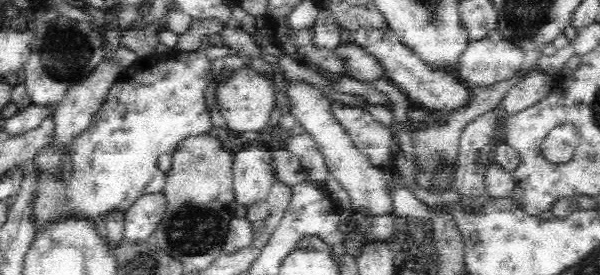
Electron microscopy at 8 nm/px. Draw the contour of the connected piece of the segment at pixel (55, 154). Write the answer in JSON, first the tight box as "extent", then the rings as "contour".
{"extent":[33,48,215,232],"contour":[[[159,48],[155,54],[139,57],[134,64],[123,69],[123,72],[119,74],[117,82],[115,82],[115,85],[109,90],[106,100],[100,106],[91,124],[87,127],[87,130],[85,130],[79,138],[75,138],[75,140],[71,142],[71,146],[69,146],[67,152],[64,152],[64,150],[60,152],[60,148],[56,148],[56,146],[52,146],[52,144],[49,143],[48,146],[43,147],[41,152],[34,157],[34,166],[39,167],[39,171],[41,171],[41,180],[39,180],[39,184],[37,184],[37,194],[35,194],[35,204],[33,204],[36,231],[41,232],[45,223],[53,219],[58,221],[59,217],[72,215],[75,211],[77,211],[79,215],[89,217],[93,222],[103,220],[109,211],[121,209],[125,212],[136,201],[136,198],[141,195],[147,193],[161,193],[166,175],[157,168],[157,159],[159,156],[161,154],[171,154],[176,144],[179,144],[180,140],[183,140],[185,137],[213,132],[211,127],[211,112],[209,108],[207,108],[207,98],[205,98],[205,92],[207,92],[207,88],[209,88],[213,76],[215,76],[215,74],[213,74],[211,60],[207,58],[206,51],[201,49],[183,53],[178,51],[165,51]]]}

